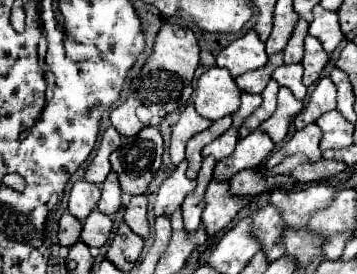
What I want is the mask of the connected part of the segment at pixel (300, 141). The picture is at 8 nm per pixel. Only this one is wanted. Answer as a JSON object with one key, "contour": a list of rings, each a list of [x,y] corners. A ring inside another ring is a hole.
{"contour":[[[307,125],[299,131],[295,131],[295,135],[289,141],[285,141],[285,145],[279,145],[273,151],[273,155],[269,157],[269,161],[265,163],[265,167],[271,169],[293,153],[305,153],[311,161],[317,161],[317,159],[321,159],[319,141],[321,141],[321,129],[317,125]]]}

